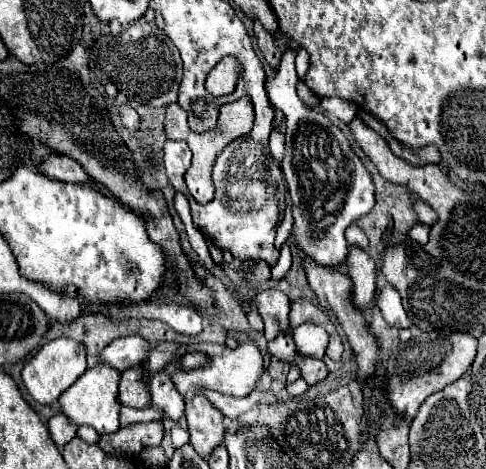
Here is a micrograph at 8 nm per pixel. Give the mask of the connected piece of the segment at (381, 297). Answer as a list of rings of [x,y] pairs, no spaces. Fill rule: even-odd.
[[[389,284],[383,286],[375,298],[375,304],[379,306],[379,310],[389,326],[395,326],[395,328],[409,328],[411,326],[411,320],[407,318],[407,312],[401,306],[399,292],[393,286],[389,286]]]

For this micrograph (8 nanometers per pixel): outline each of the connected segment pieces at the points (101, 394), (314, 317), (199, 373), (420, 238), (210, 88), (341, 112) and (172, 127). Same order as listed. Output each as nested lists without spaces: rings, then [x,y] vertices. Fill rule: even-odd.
[[[101,362],[93,368],[89,368],[73,386],[69,386],[69,390],[65,390],[59,398],[61,404],[61,412],[65,416],[71,418],[71,422],[75,422],[77,426],[81,424],[91,424],[99,434],[111,434],[115,430],[119,430],[119,378],[121,372],[113,366],[109,366],[107,362]]]
[[[309,300],[303,302],[293,302],[293,312],[289,313],[289,326],[295,328],[303,322],[313,322],[313,324],[321,324],[323,328],[331,326],[331,320],[327,316],[327,312],[315,304],[311,304]]]
[[[205,342],[191,344],[189,348],[183,346],[183,348],[179,348],[179,350],[175,352],[173,360],[165,366],[165,370],[167,370],[167,374],[171,374],[171,378],[173,378],[175,386],[177,386],[177,390],[179,390],[183,396],[185,396],[189,390],[191,390],[191,392],[197,392],[199,388],[209,388],[209,390],[221,392],[221,394],[225,394],[225,396],[235,396],[235,398],[243,398],[243,396],[247,396],[249,392],[253,392],[255,386],[257,386],[257,382],[259,382],[259,378],[261,378],[261,374],[265,372],[265,368],[263,368],[263,356],[261,356],[261,352],[259,352],[259,348],[257,348],[255,342],[243,342],[243,344],[239,344],[239,346],[233,348],[233,350],[231,350],[229,346],[225,346],[225,344],[205,344]],[[193,350],[207,354],[207,356],[209,356],[209,362],[207,362],[207,366],[203,366],[203,368],[183,370],[183,368],[181,368],[181,358],[183,358],[183,354],[193,352]]]
[[[417,222],[417,224],[409,230],[409,238],[415,240],[415,242],[419,242],[419,244],[425,244],[425,242],[429,240],[429,226]]]
[[[231,56],[223,58],[211,72],[207,78],[207,92],[213,96],[225,96],[231,94],[235,90],[235,82],[237,76],[241,76],[241,66],[237,60],[233,60]]]
[[[335,96],[323,98],[323,100],[321,100],[321,108],[327,110],[327,112],[331,112],[331,114],[337,116],[339,120],[343,120],[345,124],[351,122],[351,118],[357,116],[357,106],[355,106],[355,102],[343,100],[343,98],[335,98]]]
[[[175,102],[167,106],[165,132],[167,132],[167,138],[171,138],[171,140],[185,141],[187,138],[191,138],[191,128],[187,124],[187,112],[183,112],[183,108]]]

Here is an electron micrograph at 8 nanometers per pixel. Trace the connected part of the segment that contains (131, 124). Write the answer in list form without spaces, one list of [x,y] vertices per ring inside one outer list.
[[[121,106],[121,118],[123,118],[123,124],[127,130],[135,132],[139,128],[139,118],[137,118],[137,112],[131,108],[131,106]]]

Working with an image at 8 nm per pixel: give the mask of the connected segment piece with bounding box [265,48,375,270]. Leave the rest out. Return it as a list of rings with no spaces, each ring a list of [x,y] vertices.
[[[285,50],[275,74],[265,80],[267,96],[271,104],[285,114],[287,126],[285,158],[281,168],[293,202],[293,228],[289,240],[315,264],[335,270],[341,268],[347,258],[345,230],[351,222],[371,210],[375,204],[375,188],[371,174],[351,150],[345,134],[337,126],[329,124],[331,120],[325,114],[313,112],[297,96],[295,84],[299,78],[295,72],[295,56],[297,50]]]

